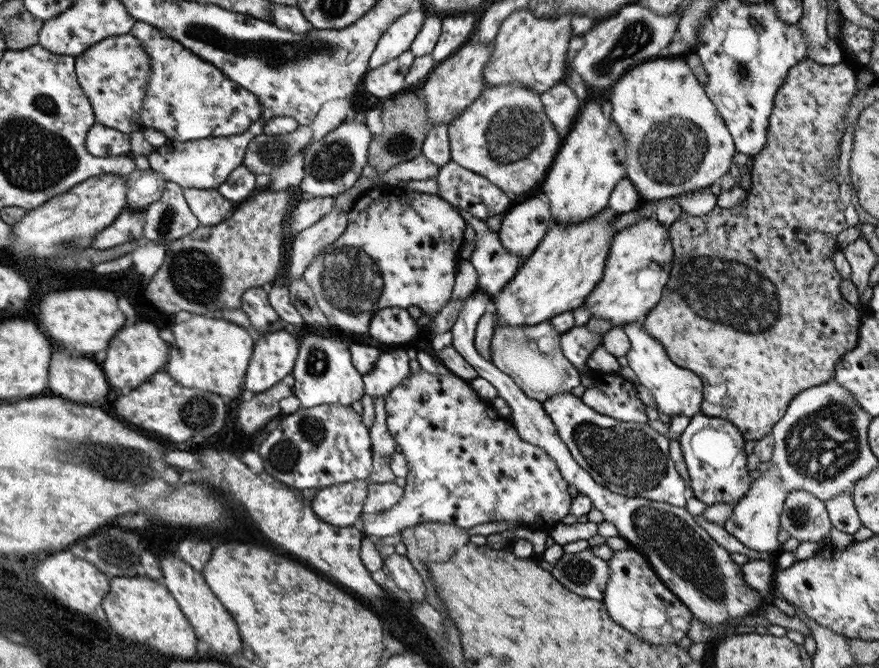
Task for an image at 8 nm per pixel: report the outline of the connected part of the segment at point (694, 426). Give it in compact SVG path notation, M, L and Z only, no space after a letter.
M697 414L690 419L689 425L679 438L683 461L689 476L689 487L693 496L707 506L721 502L738 502L746 496L753 483L746 467L744 437L729 420Z

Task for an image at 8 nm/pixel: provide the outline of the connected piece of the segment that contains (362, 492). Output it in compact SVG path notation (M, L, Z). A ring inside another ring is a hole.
M368 478L340 483L319 489L318 494L311 499L313 511L328 525L348 527L360 524L360 515L363 512L363 502L367 495Z

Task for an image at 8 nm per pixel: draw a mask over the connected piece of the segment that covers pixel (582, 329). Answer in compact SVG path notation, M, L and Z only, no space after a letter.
M587 324L574 326L561 334L561 351L581 374L593 351L602 346L602 339L603 336L591 331Z

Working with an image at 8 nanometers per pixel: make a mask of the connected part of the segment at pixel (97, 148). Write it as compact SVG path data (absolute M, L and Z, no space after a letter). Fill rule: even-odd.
M94 123L89 129L85 136L85 147L92 156L132 155L128 134L100 123Z

